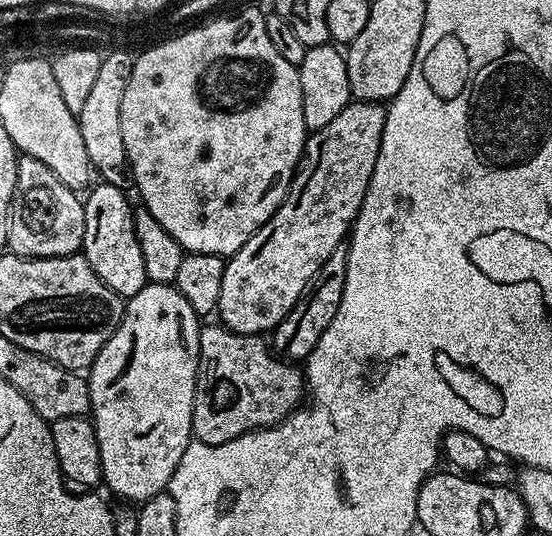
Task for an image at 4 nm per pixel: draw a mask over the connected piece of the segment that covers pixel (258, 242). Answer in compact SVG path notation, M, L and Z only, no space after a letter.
M351 101L343 109L343 113L339 113L339 117L335 117L335 121L331 121L331 125L312 132L306 138L305 151L301 154L301 162L297 164L297 172L293 174L289 191L285 195L284 201L279 205L279 209L245 242L243 249L239 249L234 255L228 256L225 272L223 273L223 289L219 289L219 305L217 306L216 314L218 316L221 315L220 322L228 327L229 330L240 335L261 335L262 333L272 332L273 328L281 324L283 317L287 317L287 313L291 313L291 309L300 301L305 288L309 286L317 270L325 264L327 257L331 257L331 253L335 253L335 249L342 246L343 240L348 236L353 226L353 220L356 219L359 213L361 202L369 188L371 173L375 169L375 161L379 157L381 138L383 137L383 125L385 124L385 112L386 108L380 103Z

